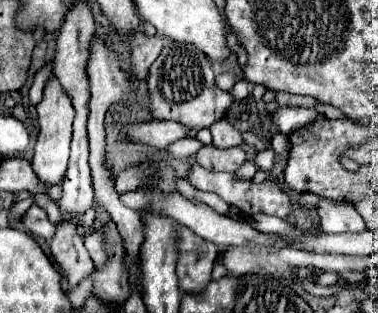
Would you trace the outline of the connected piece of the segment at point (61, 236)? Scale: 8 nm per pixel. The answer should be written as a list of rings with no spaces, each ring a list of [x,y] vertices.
[[[59,220],[53,240],[49,242],[53,258],[67,274],[69,288],[93,272],[93,260],[83,246],[83,238],[77,234],[77,220]]]

